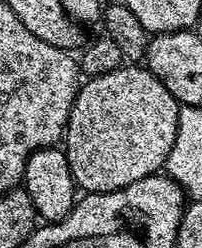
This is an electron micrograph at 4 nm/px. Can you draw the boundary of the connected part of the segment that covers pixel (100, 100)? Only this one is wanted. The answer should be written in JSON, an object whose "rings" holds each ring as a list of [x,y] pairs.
{"rings":[[[124,65],[109,73],[90,76],[75,95],[65,132],[65,150],[76,188],[92,195],[109,193],[125,189],[125,185],[133,185],[141,177],[162,172],[173,141],[177,141],[180,106],[173,93],[146,66]]]}

